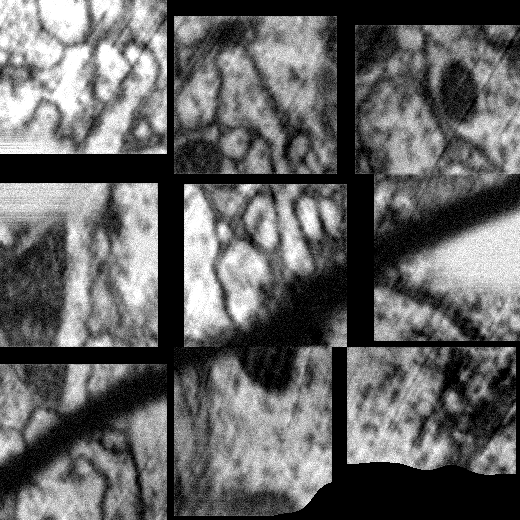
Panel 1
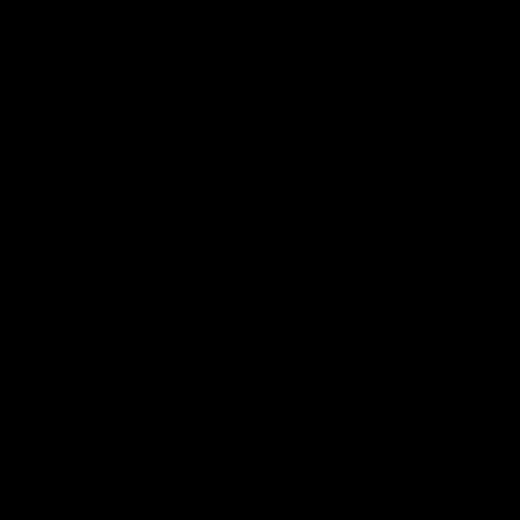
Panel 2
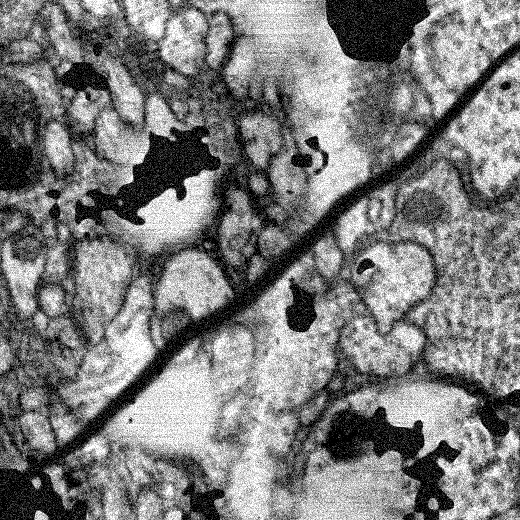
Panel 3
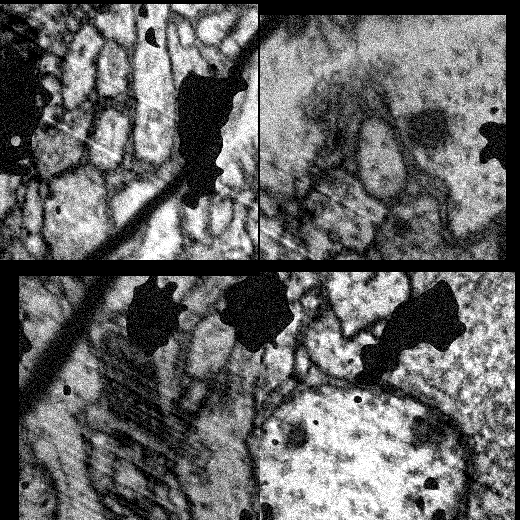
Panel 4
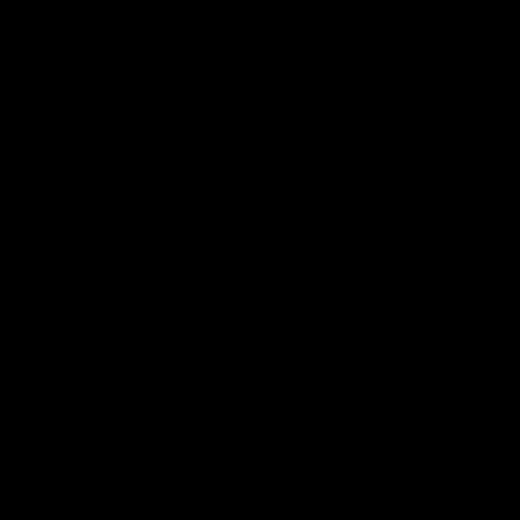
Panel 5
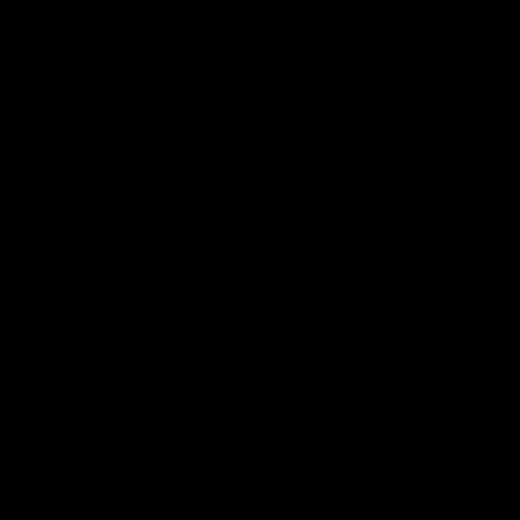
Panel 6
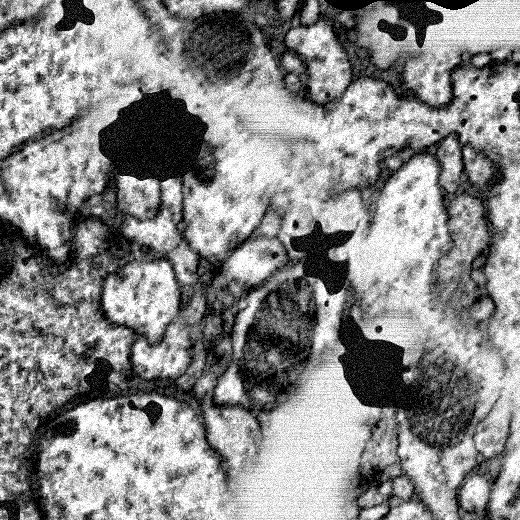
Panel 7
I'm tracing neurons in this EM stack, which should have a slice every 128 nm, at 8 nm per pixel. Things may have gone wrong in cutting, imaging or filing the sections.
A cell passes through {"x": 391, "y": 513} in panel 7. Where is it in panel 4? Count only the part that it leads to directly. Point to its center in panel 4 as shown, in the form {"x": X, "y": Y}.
{"x": 131, "y": 482}

